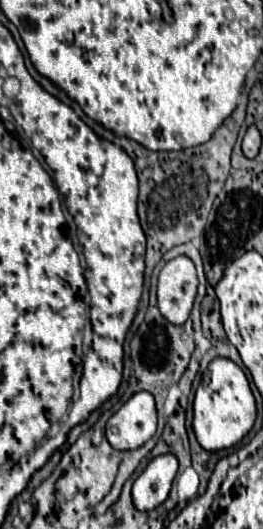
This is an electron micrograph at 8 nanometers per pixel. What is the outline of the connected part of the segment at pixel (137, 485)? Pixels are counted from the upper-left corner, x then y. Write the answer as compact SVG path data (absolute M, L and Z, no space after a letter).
M163 454L153 458L141 476L133 482L133 504L137 510L149 512L163 504L169 496L173 478L177 474L177 458L173 454Z

